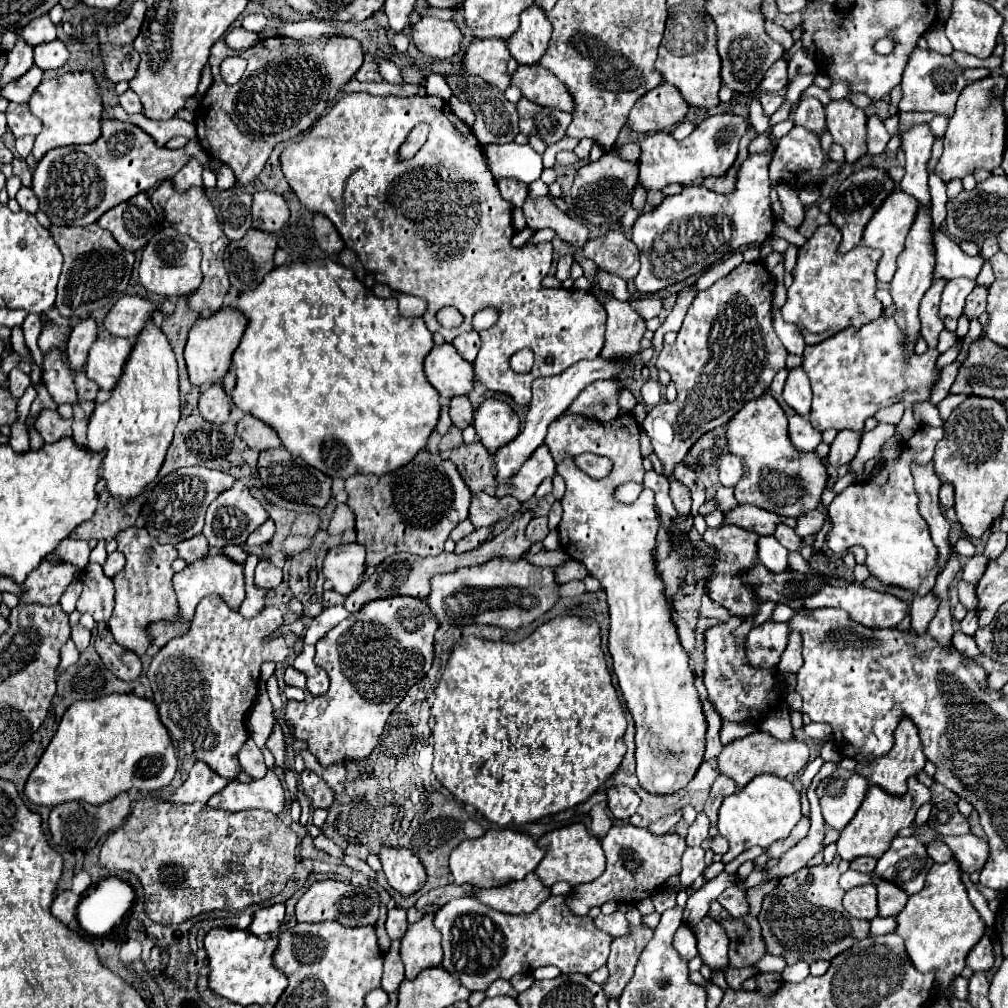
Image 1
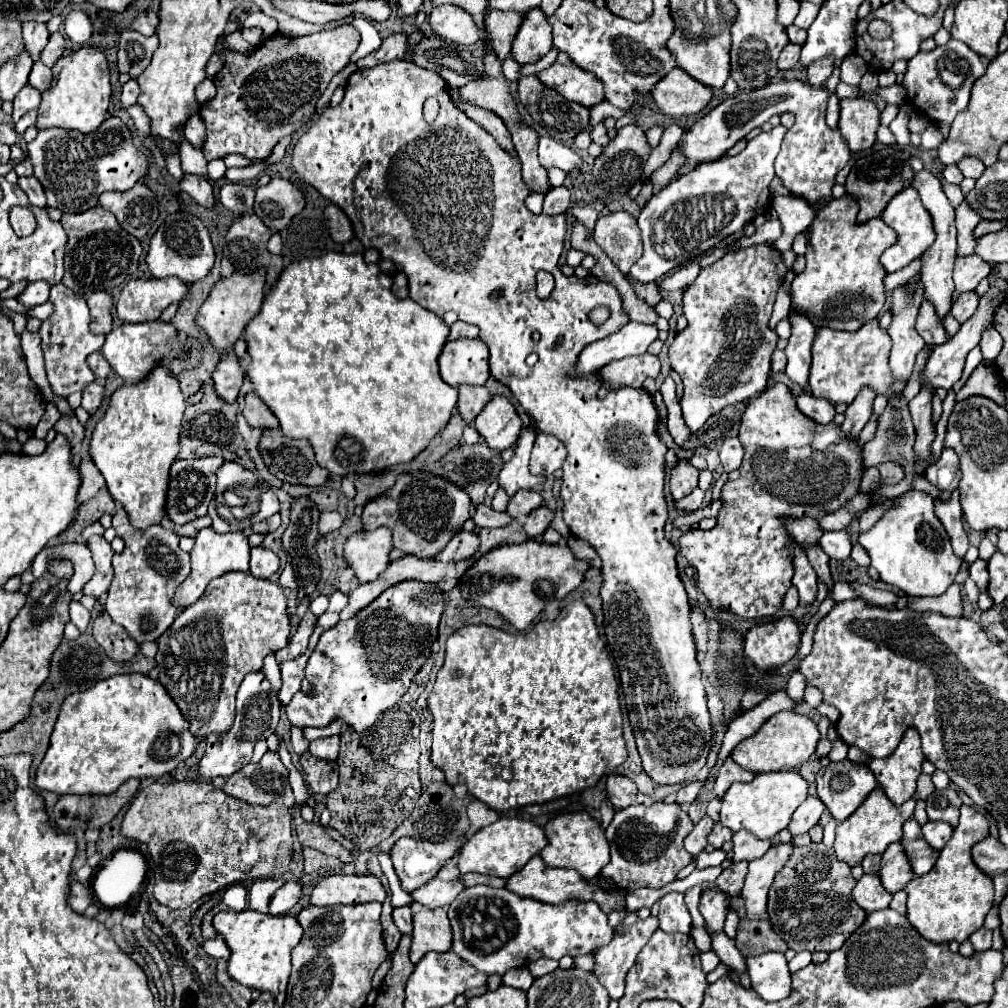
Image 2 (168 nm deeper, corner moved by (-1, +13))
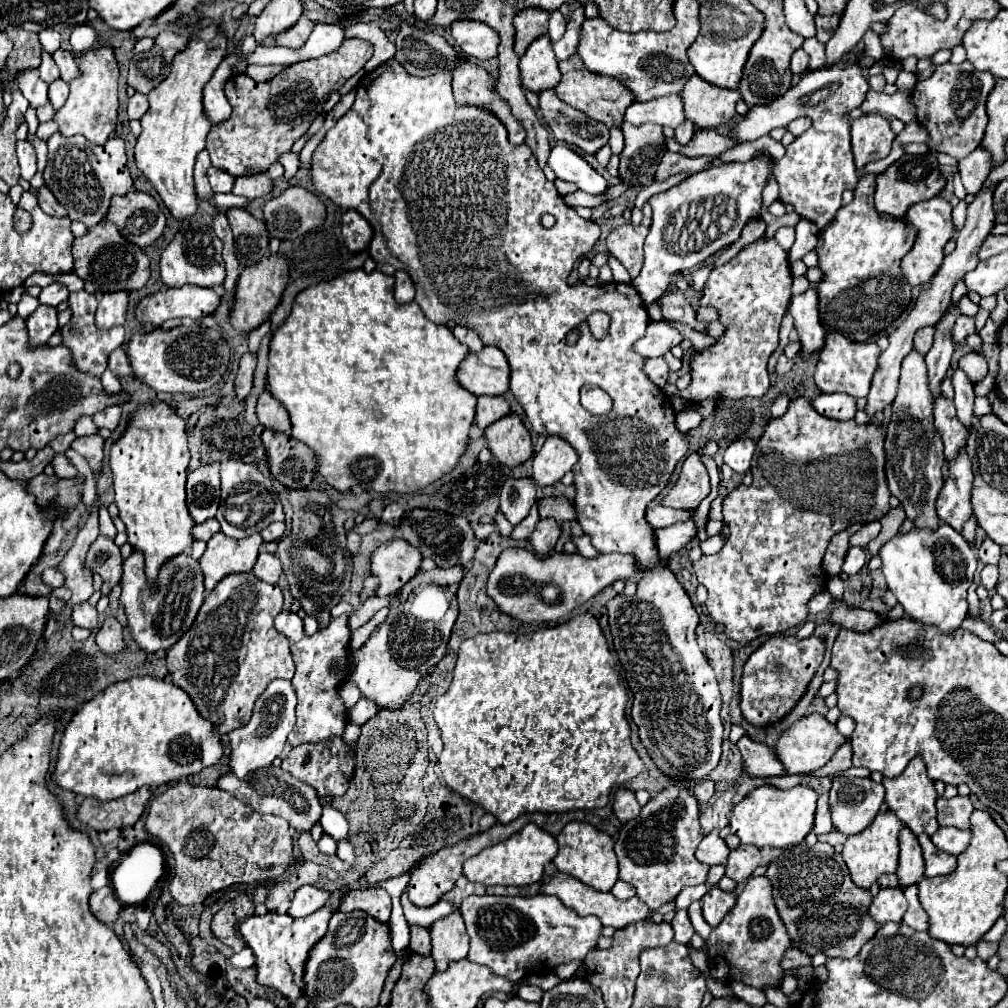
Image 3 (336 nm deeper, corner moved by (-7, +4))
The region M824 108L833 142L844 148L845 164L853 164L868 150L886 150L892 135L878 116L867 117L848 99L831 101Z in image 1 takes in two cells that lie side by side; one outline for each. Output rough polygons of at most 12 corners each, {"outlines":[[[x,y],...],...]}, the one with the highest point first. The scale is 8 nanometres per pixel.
{"outlines":[[[848,99],[824,107],[844,163],[868,153],[864,109]],[[878,116],[867,122],[868,150],[886,150],[892,135]]]}

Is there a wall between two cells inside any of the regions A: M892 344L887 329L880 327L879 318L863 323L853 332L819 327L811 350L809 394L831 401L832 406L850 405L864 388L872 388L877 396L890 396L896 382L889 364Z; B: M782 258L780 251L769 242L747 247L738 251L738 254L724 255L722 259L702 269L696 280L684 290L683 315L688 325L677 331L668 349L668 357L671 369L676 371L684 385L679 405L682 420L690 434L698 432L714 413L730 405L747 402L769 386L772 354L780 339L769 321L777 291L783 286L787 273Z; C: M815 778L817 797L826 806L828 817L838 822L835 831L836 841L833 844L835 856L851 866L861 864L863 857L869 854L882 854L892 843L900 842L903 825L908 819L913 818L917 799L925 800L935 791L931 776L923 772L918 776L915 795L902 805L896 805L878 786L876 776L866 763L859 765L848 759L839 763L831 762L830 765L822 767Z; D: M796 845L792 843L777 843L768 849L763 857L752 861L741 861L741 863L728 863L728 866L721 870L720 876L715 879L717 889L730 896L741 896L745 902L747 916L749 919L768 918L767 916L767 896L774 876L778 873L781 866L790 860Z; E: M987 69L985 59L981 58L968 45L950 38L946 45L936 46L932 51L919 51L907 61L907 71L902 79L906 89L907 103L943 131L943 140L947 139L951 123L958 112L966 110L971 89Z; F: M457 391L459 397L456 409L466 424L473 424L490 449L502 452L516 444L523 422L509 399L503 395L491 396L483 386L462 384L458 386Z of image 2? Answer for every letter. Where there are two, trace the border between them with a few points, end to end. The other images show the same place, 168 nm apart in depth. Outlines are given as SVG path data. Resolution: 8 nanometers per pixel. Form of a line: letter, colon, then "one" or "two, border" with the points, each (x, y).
A: one
B: one
C: two, border (877, 786), (847, 817), (838, 822)
D: two, border (748, 862), (747, 872), (741, 887), (741, 895)
E: one
F: two, border (491, 396), (475, 416), (472, 421), (473, 423)

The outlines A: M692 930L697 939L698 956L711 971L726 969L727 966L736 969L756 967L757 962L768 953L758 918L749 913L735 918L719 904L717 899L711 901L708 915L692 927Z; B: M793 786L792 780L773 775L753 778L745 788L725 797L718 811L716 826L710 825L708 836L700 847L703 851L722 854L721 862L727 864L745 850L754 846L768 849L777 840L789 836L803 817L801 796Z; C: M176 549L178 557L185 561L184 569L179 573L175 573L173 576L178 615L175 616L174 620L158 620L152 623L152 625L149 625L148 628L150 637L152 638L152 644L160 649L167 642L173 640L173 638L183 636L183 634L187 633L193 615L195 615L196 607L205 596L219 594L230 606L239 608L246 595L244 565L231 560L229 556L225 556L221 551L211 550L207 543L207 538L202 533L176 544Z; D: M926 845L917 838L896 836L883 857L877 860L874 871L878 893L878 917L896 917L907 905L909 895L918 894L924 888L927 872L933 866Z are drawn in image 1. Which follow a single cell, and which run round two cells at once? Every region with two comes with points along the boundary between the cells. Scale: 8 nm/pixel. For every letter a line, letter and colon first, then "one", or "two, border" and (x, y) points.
A: two, border (707, 915), (710, 915), (720, 924), (728, 937), (728, 965)
B: two, border (716, 826), (728, 842), (728, 849), (723, 855)
C: two, border (210, 550), (202, 557), (198, 557), (185, 564)
D: two, border (876, 879), (884, 878), (892, 881), (908, 895)

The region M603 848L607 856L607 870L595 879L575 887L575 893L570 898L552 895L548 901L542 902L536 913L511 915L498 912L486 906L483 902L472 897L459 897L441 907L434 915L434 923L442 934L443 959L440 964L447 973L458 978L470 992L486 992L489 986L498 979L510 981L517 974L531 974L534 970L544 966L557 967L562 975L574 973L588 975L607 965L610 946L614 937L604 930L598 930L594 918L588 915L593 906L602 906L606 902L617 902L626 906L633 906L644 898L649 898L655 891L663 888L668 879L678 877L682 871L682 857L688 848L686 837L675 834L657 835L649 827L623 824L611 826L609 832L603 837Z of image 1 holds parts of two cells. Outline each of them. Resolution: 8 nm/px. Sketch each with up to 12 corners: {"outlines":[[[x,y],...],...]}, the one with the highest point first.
{"outlines":[[[611,826],[607,870],[575,887],[570,910],[633,906],[682,871],[686,837]],[[552,895],[536,913],[441,907],[447,973],[470,992],[544,966],[588,975],[614,937]]]}

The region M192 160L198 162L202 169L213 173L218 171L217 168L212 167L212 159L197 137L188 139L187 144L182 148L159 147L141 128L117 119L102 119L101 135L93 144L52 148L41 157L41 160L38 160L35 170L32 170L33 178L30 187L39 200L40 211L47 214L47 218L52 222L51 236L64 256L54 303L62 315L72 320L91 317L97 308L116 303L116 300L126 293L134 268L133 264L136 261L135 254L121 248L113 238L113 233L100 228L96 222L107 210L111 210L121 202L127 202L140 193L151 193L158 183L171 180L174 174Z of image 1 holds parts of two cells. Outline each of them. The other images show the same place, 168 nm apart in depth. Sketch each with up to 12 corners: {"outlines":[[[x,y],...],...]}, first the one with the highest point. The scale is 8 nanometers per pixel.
{"outlines":[[[102,119],[87,145],[48,150],[31,189],[54,226],[88,226],[190,161],[197,137],[159,147]],[[97,223],[51,225],[72,320],[126,293],[135,254]]]}

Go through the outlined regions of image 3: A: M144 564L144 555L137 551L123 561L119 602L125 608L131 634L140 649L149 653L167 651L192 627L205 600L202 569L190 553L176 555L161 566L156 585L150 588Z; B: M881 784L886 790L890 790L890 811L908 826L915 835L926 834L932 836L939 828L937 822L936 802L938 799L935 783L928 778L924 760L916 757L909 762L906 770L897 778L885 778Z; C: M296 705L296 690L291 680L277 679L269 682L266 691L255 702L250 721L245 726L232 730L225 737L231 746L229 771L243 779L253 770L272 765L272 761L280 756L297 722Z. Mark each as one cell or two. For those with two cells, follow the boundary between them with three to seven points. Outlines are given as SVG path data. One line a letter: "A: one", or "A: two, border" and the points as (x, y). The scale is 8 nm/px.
A: one
B: one
C: one

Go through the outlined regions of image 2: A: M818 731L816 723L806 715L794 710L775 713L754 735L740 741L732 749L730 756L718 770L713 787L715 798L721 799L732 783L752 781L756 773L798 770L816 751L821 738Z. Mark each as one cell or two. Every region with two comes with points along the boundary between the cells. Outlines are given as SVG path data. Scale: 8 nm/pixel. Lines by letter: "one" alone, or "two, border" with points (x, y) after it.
A: two, border (729, 757), (743, 768), (755, 773)

